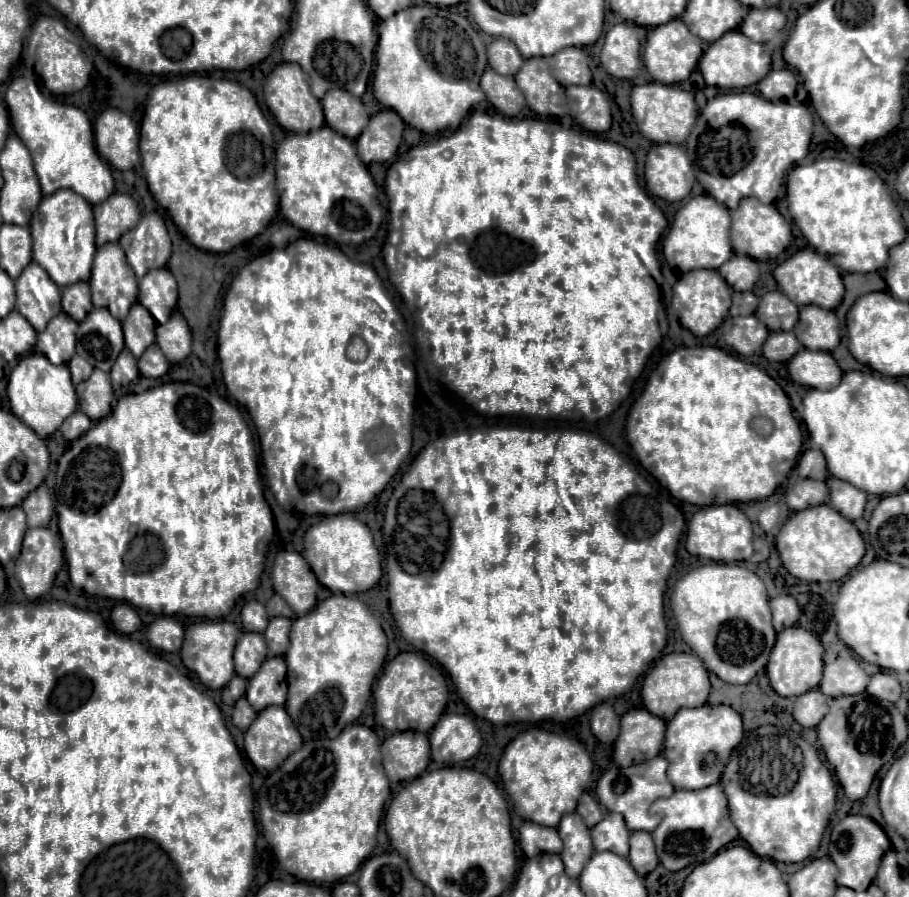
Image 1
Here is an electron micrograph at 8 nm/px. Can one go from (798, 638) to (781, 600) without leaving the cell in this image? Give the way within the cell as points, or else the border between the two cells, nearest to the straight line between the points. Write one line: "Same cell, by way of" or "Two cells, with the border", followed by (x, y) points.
Two cells, with the border (778, 632), (783, 631), (786, 627), (798, 625)

